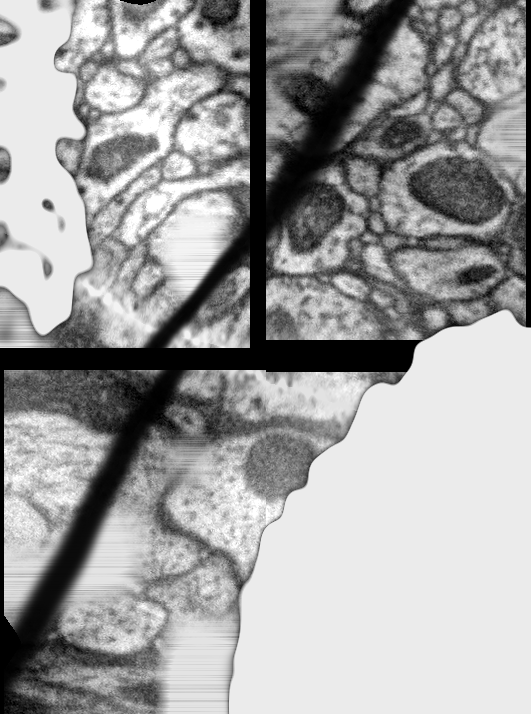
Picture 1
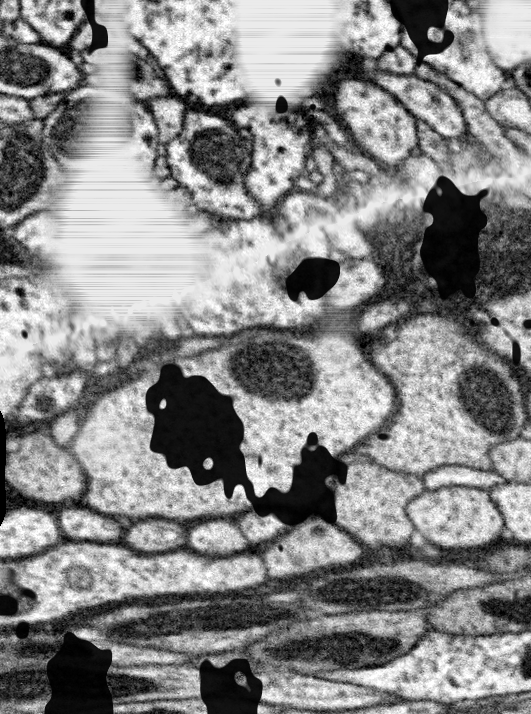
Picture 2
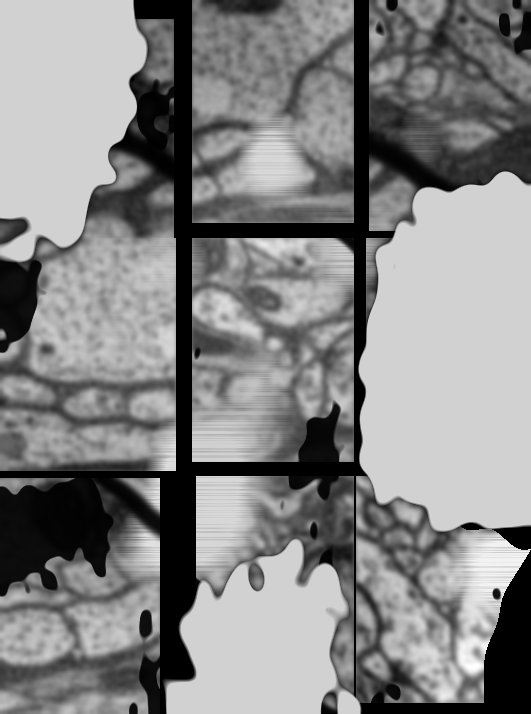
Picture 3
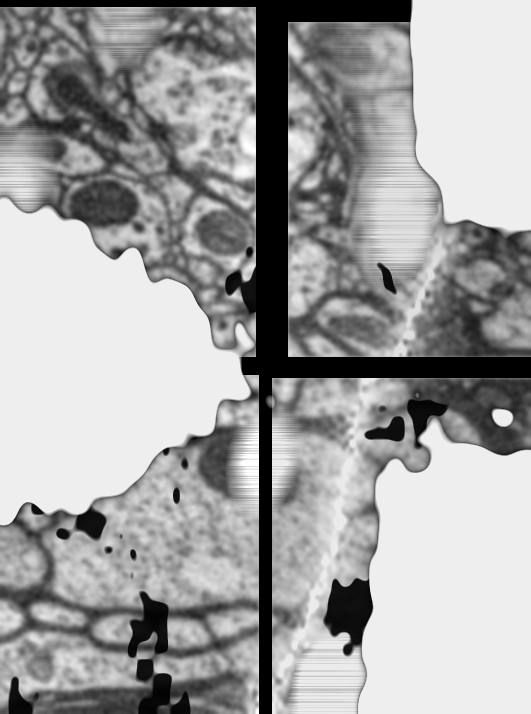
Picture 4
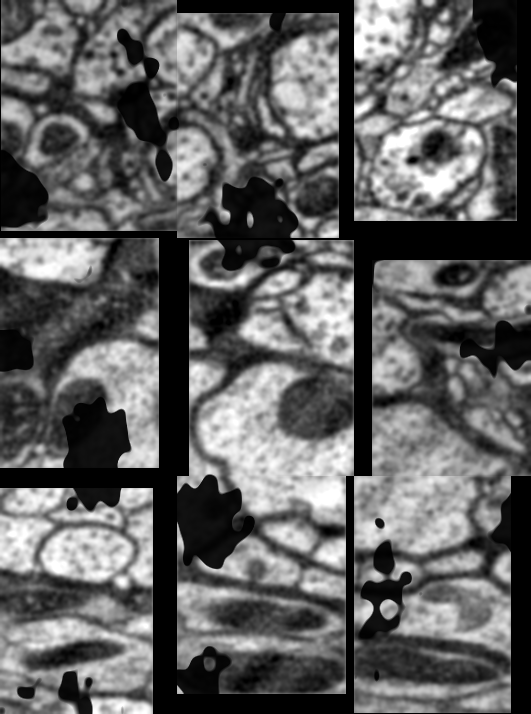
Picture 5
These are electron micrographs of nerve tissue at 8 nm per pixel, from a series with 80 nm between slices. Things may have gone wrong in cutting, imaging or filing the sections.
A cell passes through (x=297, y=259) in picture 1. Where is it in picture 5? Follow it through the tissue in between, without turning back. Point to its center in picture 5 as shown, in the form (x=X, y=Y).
(x=334, y=191)

